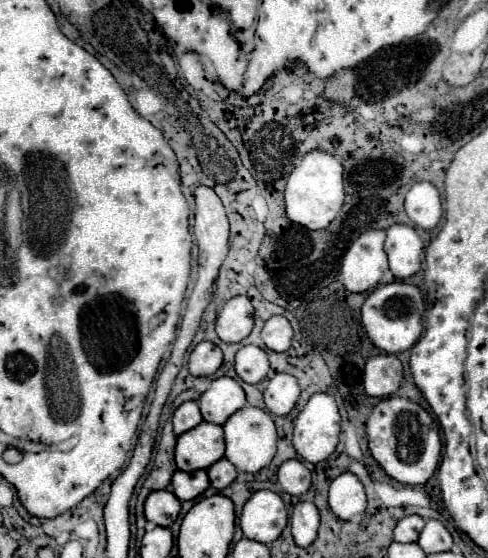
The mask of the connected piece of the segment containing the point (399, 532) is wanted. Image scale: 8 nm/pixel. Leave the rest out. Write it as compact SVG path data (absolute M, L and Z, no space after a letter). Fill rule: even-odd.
M405 516L395 526L395 542L415 542L423 526L425 520L421 516Z

